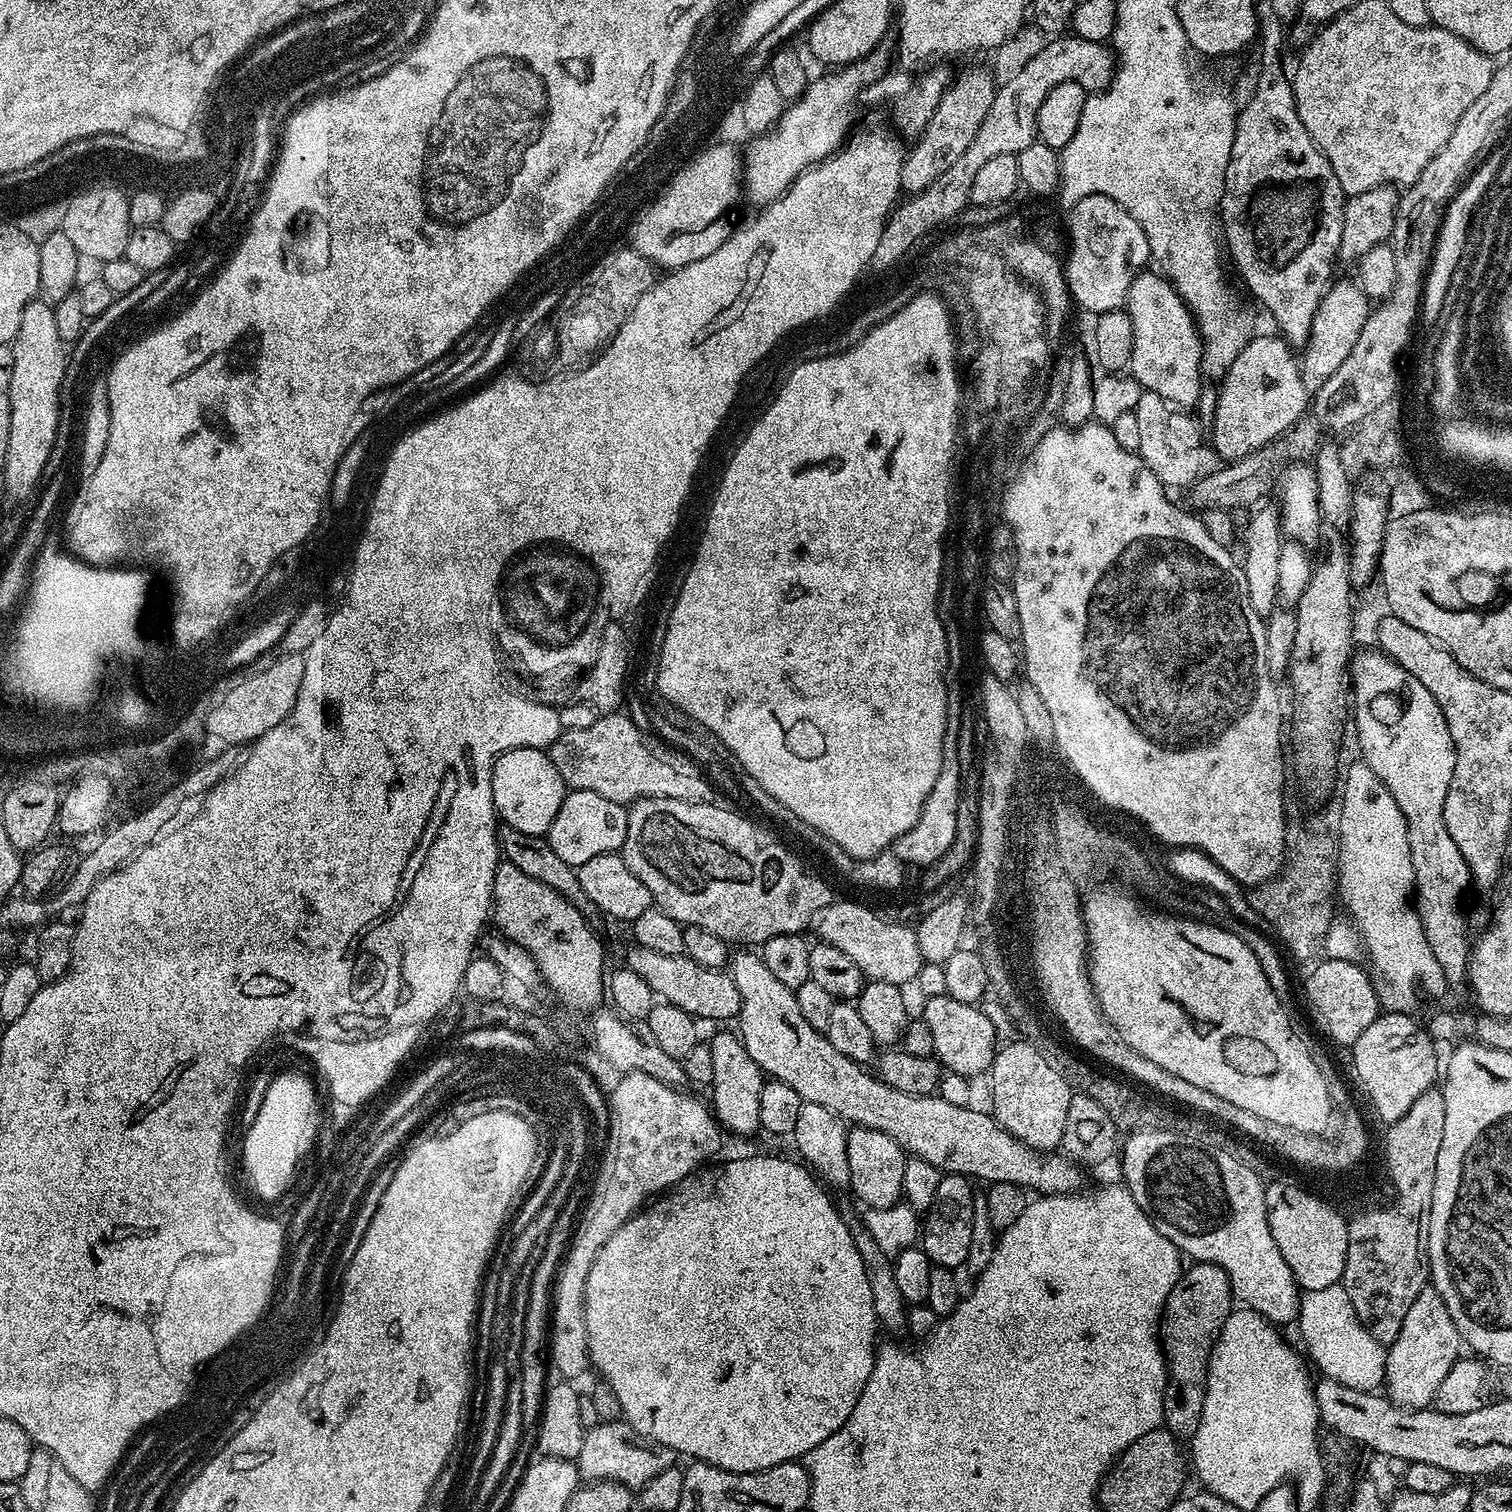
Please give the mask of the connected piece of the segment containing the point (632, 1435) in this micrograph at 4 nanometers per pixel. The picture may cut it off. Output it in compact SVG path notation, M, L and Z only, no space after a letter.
M623 1419L601 1423L587 1429L582 1450L574 1461L576 1467L580 1469L581 1477L588 1482L613 1480L624 1484L627 1488L639 1490L646 1482L650 1482L650 1478L662 1474L662 1470L673 1467L677 1463L678 1453L673 1448L661 1444L637 1442L636 1439L636 1432Z

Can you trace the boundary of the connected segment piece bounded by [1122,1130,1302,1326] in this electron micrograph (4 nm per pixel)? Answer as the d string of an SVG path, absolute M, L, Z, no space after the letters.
M1137 1130L1133 1131L1128 1141L1123 1141L1122 1152L1124 1148L1124 1177L1123 1183L1130 1190L1130 1194L1134 1198L1134 1202L1138 1202L1138 1206L1142 1206L1142 1210L1154 1222L1154 1226L1158 1230L1158 1234L1162 1234L1166 1238L1170 1238L1170 1242L1174 1242L1176 1249L1185 1257L1193 1256L1191 1259L1196 1262L1205 1264L1217 1264L1222 1266L1222 1270L1226 1270L1226 1274L1230 1278L1230 1286L1232 1287L1232 1295L1245 1308L1253 1308L1260 1316L1265 1316L1277 1326L1285 1326L1297 1319L1300 1314L1300 1298L1301 1289L1296 1283L1294 1274L1290 1270L1290 1266L1286 1266L1286 1258L1282 1258L1282 1250L1278 1250L1278 1246L1274 1242L1274 1234L1270 1234L1270 1226L1268 1225L1268 1215L1266 1214L1266 1198L1264 1190L1265 1181L1260 1181L1260 1176L1251 1168L1250 1165L1236 1158L1232 1153L1224 1148L1203 1148L1200 1144L1195 1144L1192 1140L1187 1140L1186 1135L1179 1131L1168 1130L1168 1132L1152 1132L1156 1130Z

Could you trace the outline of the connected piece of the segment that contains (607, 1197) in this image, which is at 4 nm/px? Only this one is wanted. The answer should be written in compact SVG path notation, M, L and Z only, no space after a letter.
M625 1072L619 1078L621 1080L613 1086L612 1094L610 1092L607 1097L608 1145L599 1161L604 1166L604 1176L600 1176L600 1234L598 1238L590 1238L590 1252L582 1252L582 1262L584 1258L588 1260L594 1248L601 1251L613 1234L649 1201L675 1188L693 1172L705 1167L711 1161L708 1159L720 1148L722 1128L705 1101L703 1104L698 1097L679 1092L679 1087L658 1082L658 1078L650 1078L650 1074Z

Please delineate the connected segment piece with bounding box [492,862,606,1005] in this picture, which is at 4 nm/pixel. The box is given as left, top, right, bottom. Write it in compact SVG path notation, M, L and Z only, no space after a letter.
M501 862L496 867L492 887L494 924L513 944L522 946L536 961L545 985L559 1002L573 1005L591 1005L606 996L606 969L604 944L588 925L585 913L575 908L554 889L522 874L518 866Z

